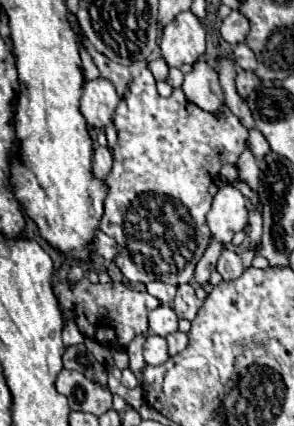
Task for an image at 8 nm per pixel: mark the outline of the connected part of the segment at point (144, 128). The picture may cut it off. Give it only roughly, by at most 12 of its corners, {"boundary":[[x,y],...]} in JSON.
{"boundary":[[150,69],[114,111],[100,231],[132,283],[190,283],[208,165],[248,129]]}

